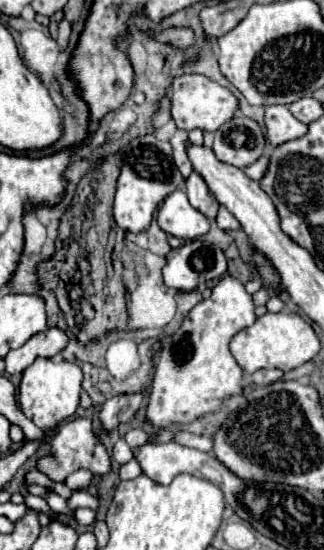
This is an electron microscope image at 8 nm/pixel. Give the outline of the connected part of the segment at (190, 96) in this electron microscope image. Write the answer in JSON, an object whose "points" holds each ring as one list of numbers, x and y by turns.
{"points":[[180,75,174,77,172,81,172,101,170,101,170,111,172,119,176,121,178,129,192,131,192,129,202,129,202,131,216,131,222,127,228,119,234,117,234,111,238,109,236,97,224,89,222,85,214,83,212,79,204,75]]}

